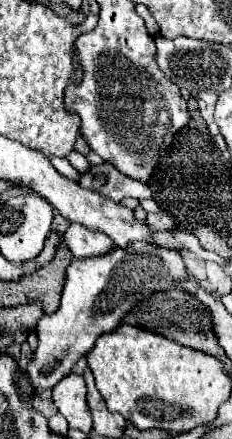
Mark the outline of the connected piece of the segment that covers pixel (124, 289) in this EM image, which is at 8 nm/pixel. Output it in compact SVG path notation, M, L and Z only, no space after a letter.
M143 242L131 244L127 250L117 248L111 254L97 256L97 258L83 258L73 260L67 268L67 280L61 296L61 306L51 316L43 316L37 324L39 346L25 370L23 376L33 386L29 400L35 398L39 390L53 388L61 378L65 378L73 364L87 354L95 340L115 330L121 318L143 298L149 298L155 292L171 290L175 280L187 278L187 271L183 258L173 250L163 250L155 246L147 246Z

